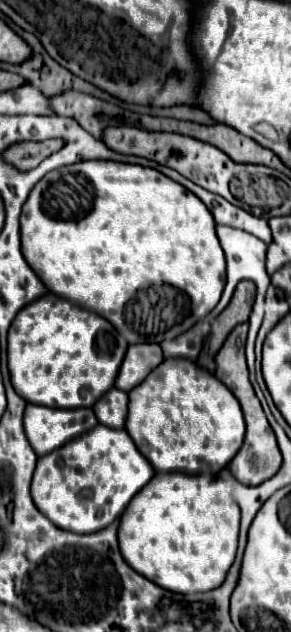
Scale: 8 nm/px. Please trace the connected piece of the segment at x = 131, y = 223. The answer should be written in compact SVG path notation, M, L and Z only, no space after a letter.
M79 161L57 171L49 171L29 193L29 199L23 205L21 213L21 251L25 253L25 261L29 261L31 269L45 281L45 287L59 297L65 297L101 317L111 321L115 329L129 341L129 343L161 343L165 339L175 339L181 333L189 331L197 321L201 321L221 299L225 287L225 257L215 235L215 221L205 203L193 195L183 185L175 183L173 179L165 177L157 169L117 163L117 161Z

